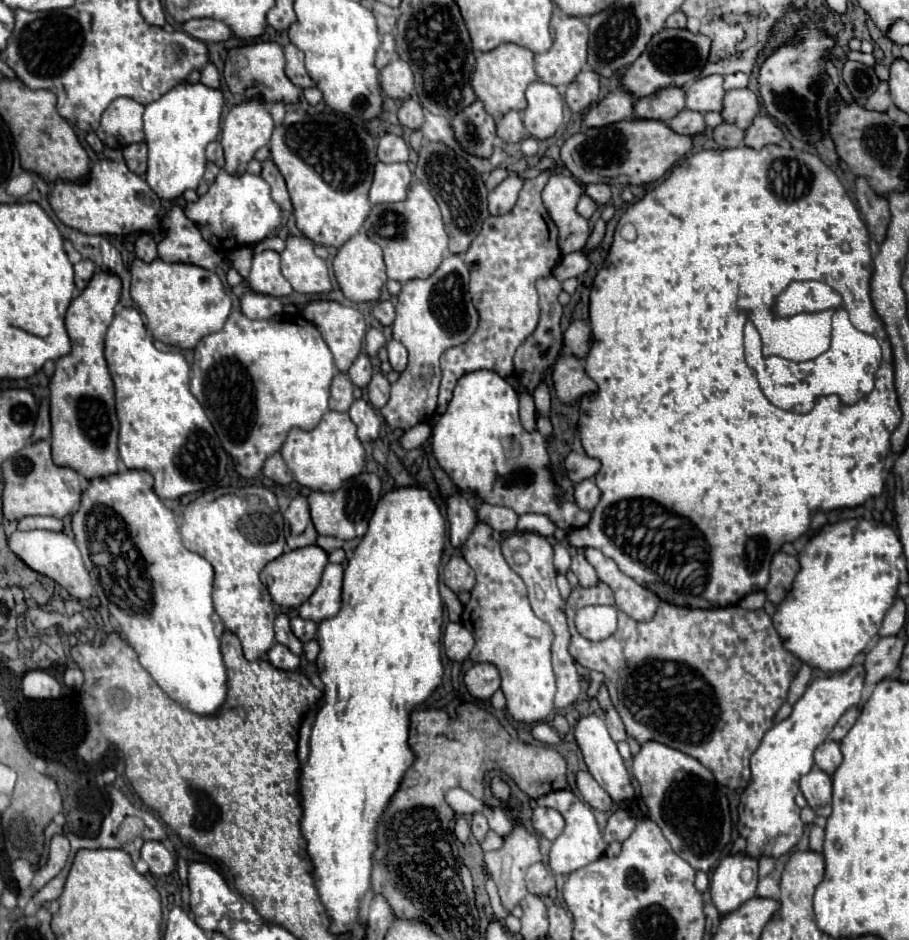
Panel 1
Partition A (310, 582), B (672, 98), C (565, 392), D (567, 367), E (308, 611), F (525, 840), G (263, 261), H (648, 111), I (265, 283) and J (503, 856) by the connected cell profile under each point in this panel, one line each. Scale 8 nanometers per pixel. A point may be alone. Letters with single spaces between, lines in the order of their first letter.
A
B H
C D
E
F J
G I

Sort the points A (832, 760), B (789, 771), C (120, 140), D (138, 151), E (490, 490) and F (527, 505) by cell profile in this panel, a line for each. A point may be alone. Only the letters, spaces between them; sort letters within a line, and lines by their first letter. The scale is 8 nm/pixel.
A
B
C
D
E F

